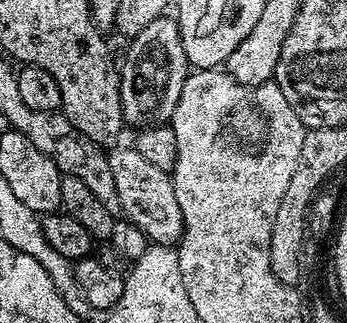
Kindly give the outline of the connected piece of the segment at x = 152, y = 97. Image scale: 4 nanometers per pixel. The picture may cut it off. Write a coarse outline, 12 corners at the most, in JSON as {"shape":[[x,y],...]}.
{"shape":[[177,19],[148,22],[120,64],[122,118],[169,125],[188,61]]}

